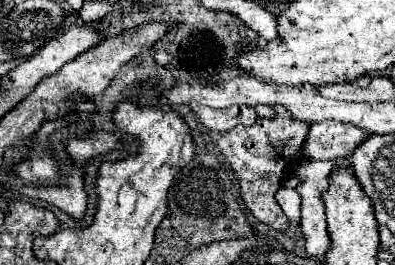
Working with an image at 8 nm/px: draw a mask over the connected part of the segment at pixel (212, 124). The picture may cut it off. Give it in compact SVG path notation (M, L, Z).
M192 102L190 108L208 130L218 130L218 132L226 132L238 124L254 124L258 118L254 108L246 108L246 106L230 106L224 110L214 110Z

